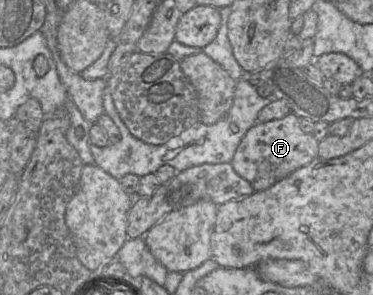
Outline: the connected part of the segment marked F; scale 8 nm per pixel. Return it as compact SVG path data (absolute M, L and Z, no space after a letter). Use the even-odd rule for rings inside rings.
M290 112L281 119L253 125L241 139L231 165L255 191L263 191L318 157L318 145L319 142L312 134L301 130L298 117Z

